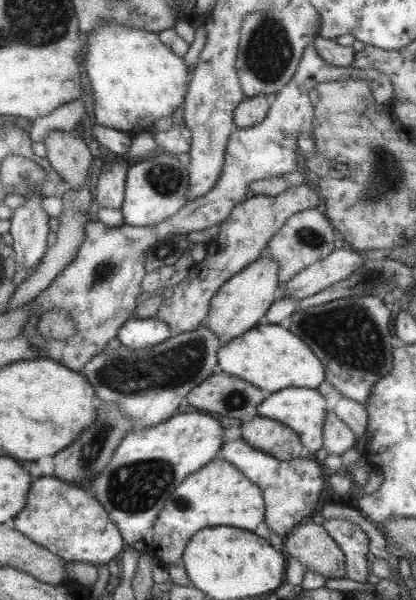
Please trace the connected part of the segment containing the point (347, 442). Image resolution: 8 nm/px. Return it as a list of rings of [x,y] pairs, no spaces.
[[[332,411],[325,413],[321,437],[322,447],[328,454],[339,456],[356,444],[355,434]]]

